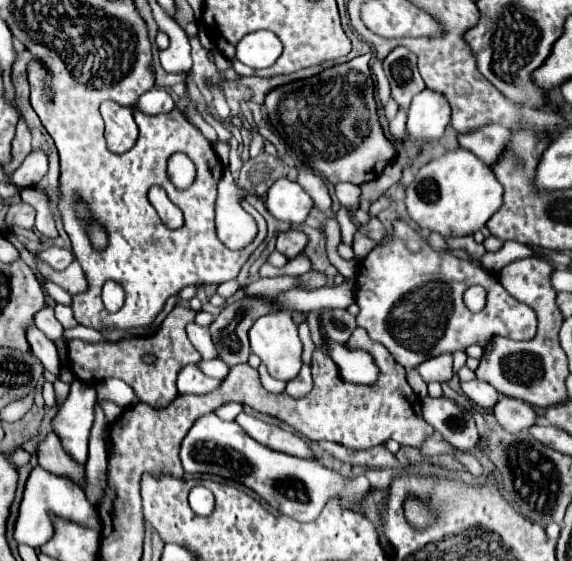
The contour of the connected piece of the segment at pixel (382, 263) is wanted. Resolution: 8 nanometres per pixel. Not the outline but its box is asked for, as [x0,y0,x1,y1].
[356,221,536,369]

